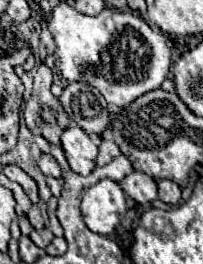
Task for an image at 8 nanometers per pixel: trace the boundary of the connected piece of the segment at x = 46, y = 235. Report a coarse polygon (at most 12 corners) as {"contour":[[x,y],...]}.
{"contour":[[44,228],[33,230],[30,239],[40,248],[47,247],[55,237]]}

